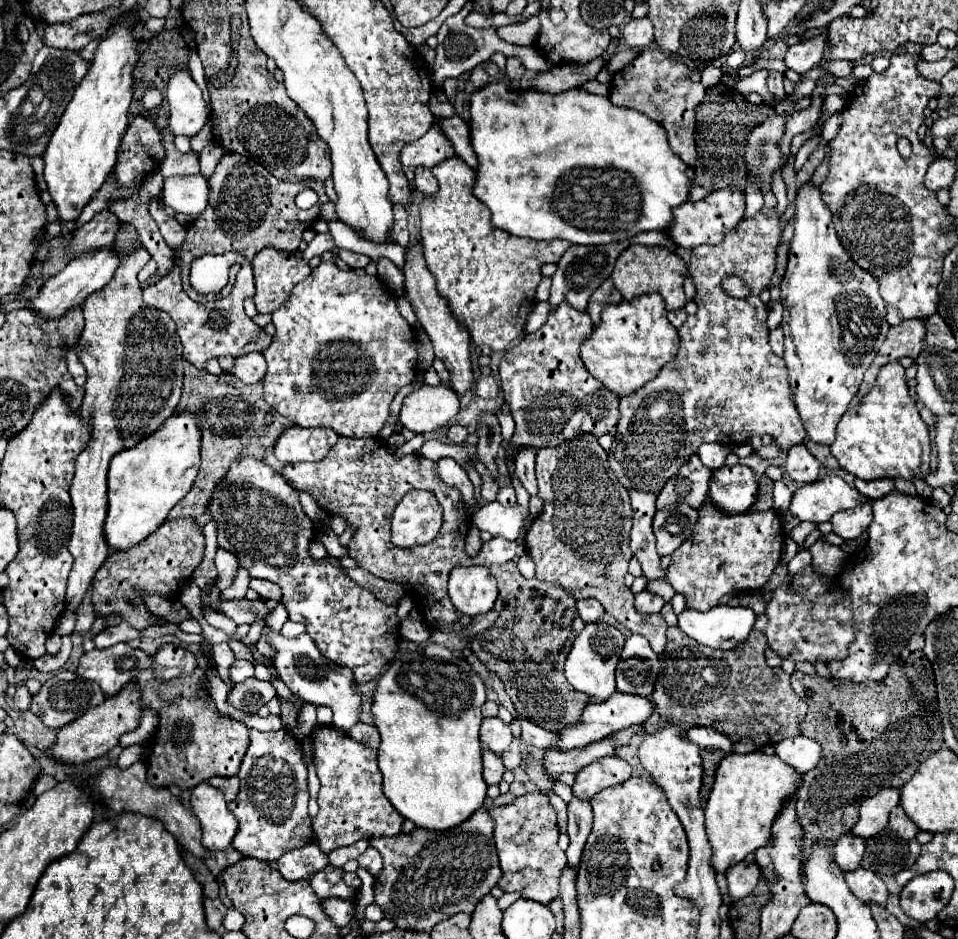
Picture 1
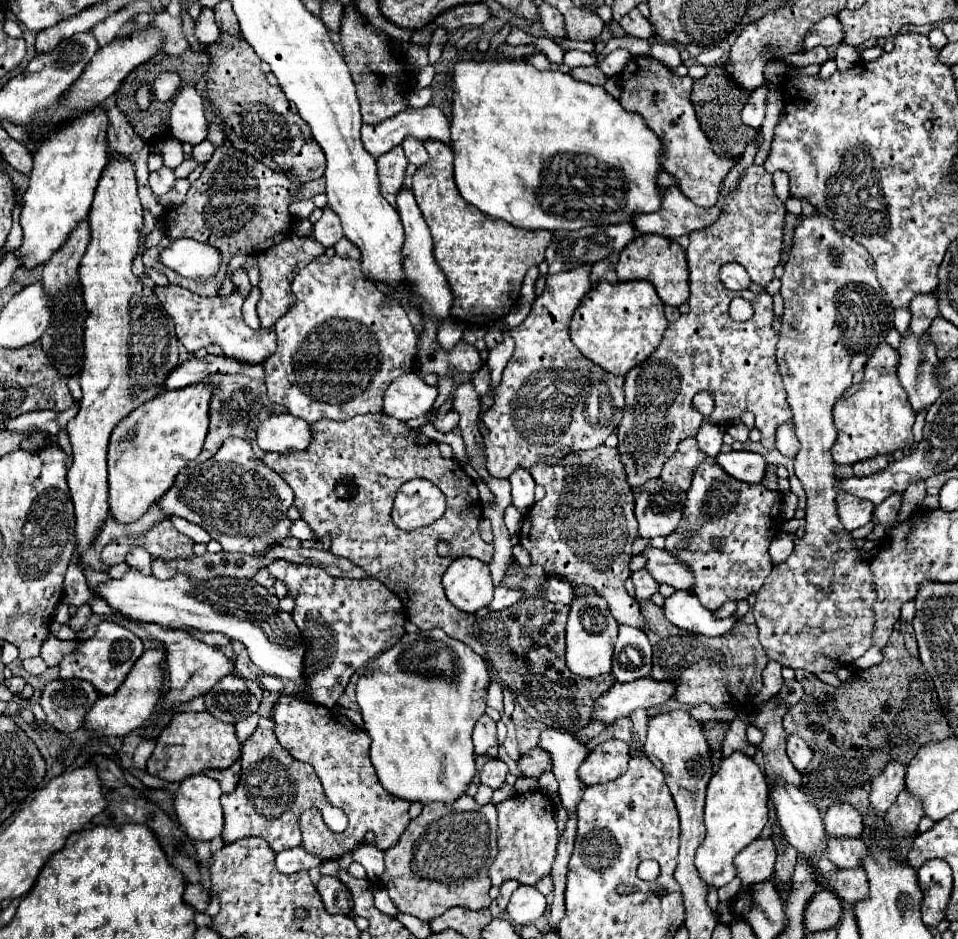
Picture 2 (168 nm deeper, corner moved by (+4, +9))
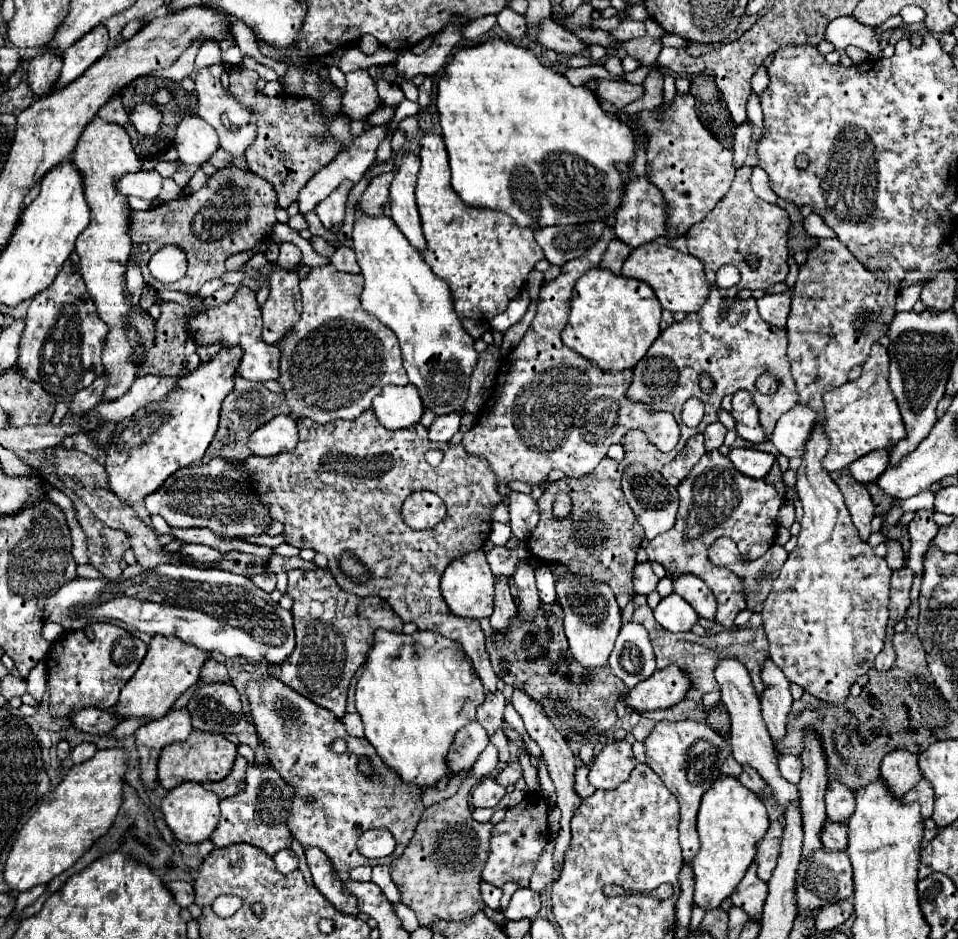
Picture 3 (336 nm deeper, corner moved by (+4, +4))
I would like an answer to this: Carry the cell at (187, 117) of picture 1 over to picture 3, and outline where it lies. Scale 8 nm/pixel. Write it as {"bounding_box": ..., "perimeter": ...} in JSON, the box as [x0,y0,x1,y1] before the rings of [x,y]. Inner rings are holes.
{"bounding_box":[174,113,220,165],"perimeter":[[[186,113],[176,127],[174,147],[184,163],[202,165],[220,145],[212,125],[204,123],[196,113]]]}

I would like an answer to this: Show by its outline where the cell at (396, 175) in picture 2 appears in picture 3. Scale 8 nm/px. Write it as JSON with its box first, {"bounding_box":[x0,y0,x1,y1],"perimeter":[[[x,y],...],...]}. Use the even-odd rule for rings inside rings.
{"bounding_box":[360,171,394,215],"perimeter":[[[394,171],[382,173],[370,181],[368,189],[362,193],[362,199],[360,199],[360,207],[368,211],[368,215],[384,213],[384,205],[388,203],[388,197],[390,197],[392,179],[394,179]]]}

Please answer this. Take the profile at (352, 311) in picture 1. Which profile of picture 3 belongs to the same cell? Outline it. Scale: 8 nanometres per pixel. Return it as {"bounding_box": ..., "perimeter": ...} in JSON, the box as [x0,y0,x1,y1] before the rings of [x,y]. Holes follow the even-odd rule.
{"bounding_box":[278,265,408,423],"perimeter":[[[332,265],[312,267],[310,273],[300,281],[300,293],[304,303],[302,317],[278,343],[282,351],[280,359],[282,395],[298,419],[312,419],[316,423],[328,423],[336,419],[354,421],[366,409],[372,407],[372,399],[386,385],[408,385],[396,335],[360,307],[362,283],[364,281],[360,275],[336,271]]]}

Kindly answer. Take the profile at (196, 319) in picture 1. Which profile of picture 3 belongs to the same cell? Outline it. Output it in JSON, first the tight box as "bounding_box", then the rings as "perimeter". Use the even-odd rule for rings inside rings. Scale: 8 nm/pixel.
{"bounding_box":[186,287,280,381],"perimeter":[[[240,287],[236,295],[218,307],[200,309],[198,313],[190,315],[186,319],[186,331],[188,339],[194,341],[196,347],[204,345],[220,345],[220,347],[240,347],[242,359],[238,365],[238,375],[248,381],[268,381],[278,379],[278,361],[280,361],[280,349],[278,345],[268,345],[260,337],[262,333],[262,317],[260,307],[256,303],[256,291],[250,287]]]}

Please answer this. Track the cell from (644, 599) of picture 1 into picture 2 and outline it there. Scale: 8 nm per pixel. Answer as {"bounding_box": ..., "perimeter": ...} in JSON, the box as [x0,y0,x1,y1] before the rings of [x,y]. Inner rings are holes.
{"bounding_box":[632,568,658,600],"perimeter":[[[646,568],[632,572],[632,582],[636,586],[636,598],[638,600],[648,600],[652,594],[658,592],[658,582],[652,580],[652,576]]]}

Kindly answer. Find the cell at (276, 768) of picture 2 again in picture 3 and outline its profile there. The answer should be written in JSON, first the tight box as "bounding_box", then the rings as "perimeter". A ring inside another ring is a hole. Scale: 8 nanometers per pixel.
{"bounding_box":[212,765,296,855],"perimeter":[[[248,765],[246,789],[234,797],[220,801],[220,823],[218,829],[212,833],[212,843],[216,847],[250,843],[254,847],[260,847],[268,855],[276,855],[280,849],[292,847],[292,835],[286,821],[290,817],[294,795],[296,789],[288,785],[272,765]]]}

